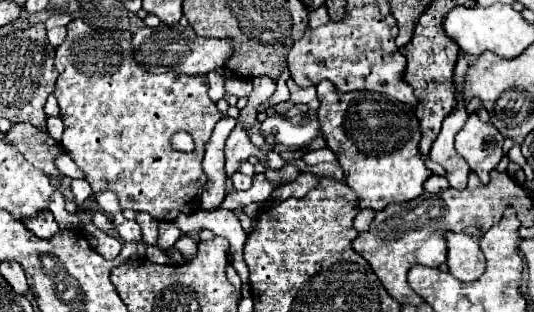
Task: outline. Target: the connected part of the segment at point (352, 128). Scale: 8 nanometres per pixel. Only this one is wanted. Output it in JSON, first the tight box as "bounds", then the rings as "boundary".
{"bounds":[316,80,432,212],"boundary":[[[328,80],[320,82],[316,88],[318,88],[318,100],[320,100],[318,122],[320,122],[322,136],[328,148],[338,156],[340,168],[344,170],[346,184],[358,196],[358,208],[372,208],[374,212],[378,212],[388,204],[400,204],[420,196],[424,192],[424,182],[432,176],[432,172],[424,166],[424,158],[418,150],[420,124],[414,110],[398,100],[392,100],[382,94],[374,94],[374,92],[350,92],[344,96],[336,96]]]}

